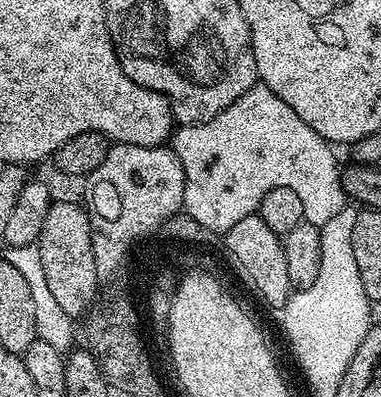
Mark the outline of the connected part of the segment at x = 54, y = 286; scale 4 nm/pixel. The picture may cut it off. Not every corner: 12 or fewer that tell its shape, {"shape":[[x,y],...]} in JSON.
{"shape":[[52,202],[37,246],[72,321],[99,291],[86,206]]}

